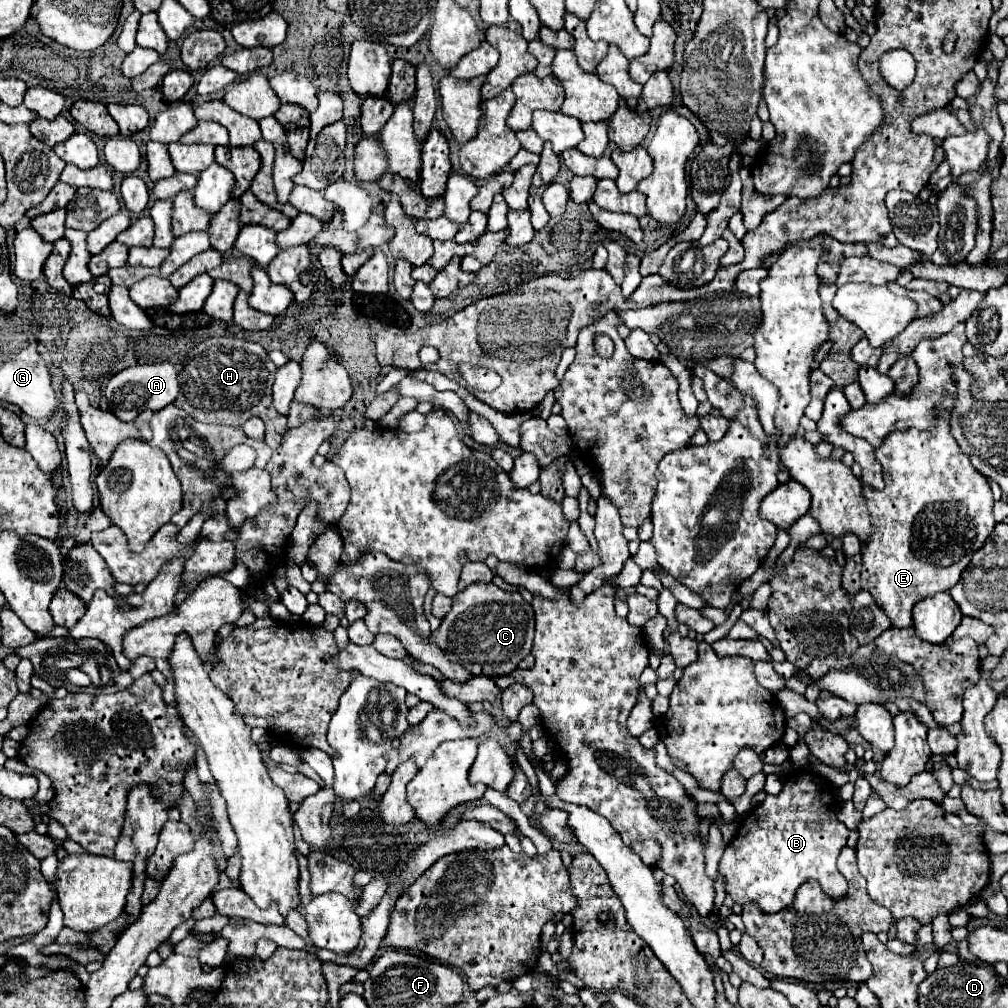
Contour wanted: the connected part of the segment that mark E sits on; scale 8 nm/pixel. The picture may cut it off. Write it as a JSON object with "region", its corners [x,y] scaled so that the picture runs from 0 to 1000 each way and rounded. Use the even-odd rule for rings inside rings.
{"region":[[[936,410],[930,416],[930,424],[926,428],[910,428],[910,426],[898,426],[898,428],[886,428],[884,432],[880,432],[878,439],[868,447],[872,459],[876,461],[876,477],[878,483],[876,485],[864,485],[856,481],[856,493],[858,493],[858,501],[860,507],[864,511],[864,531],[860,537],[854,539],[854,553],[856,553],[856,561],[854,561],[854,584],[862,586],[868,596],[878,604],[880,612],[884,614],[886,622],[900,622],[904,620],[904,604],[908,598],[926,592],[928,588],[934,586],[941,586],[953,572],[955,564],[963,559],[963,551],[977,539],[977,535],[983,531],[985,523],[987,523],[987,515],[985,515],[985,491],[983,491],[983,483],[979,479],[979,475],[975,471],[971,471],[971,467],[967,467],[967,463],[963,461],[963,457],[959,455],[957,449],[951,447],[951,441],[947,439],[947,436],[941,430],[941,412]]]}

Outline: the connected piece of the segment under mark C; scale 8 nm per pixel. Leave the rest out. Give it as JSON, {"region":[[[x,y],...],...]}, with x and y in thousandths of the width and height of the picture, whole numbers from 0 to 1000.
{"region":[[[469,578],[449,592],[449,602],[436,624],[428,628],[428,638],[436,638],[443,646],[443,654],[459,658],[467,670],[505,670],[527,646],[529,602],[515,588],[505,588],[485,578]]]}

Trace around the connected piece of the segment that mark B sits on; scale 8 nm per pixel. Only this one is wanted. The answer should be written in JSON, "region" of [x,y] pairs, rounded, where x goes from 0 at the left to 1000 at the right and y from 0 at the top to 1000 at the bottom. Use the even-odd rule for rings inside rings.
{"region":[[[793,765],[777,777],[773,789],[761,789],[755,799],[751,799],[743,809],[739,809],[733,816],[729,832],[719,840],[719,846],[713,854],[713,866],[719,868],[721,886],[727,890],[727,894],[733,898],[747,894],[755,900],[755,904],[771,906],[785,898],[791,880],[803,872],[813,874],[818,886],[826,890],[836,890],[840,884],[840,872],[830,862],[830,848],[838,840],[842,824],[830,813],[826,799],[828,793],[824,781],[816,777],[811,767]]]}

